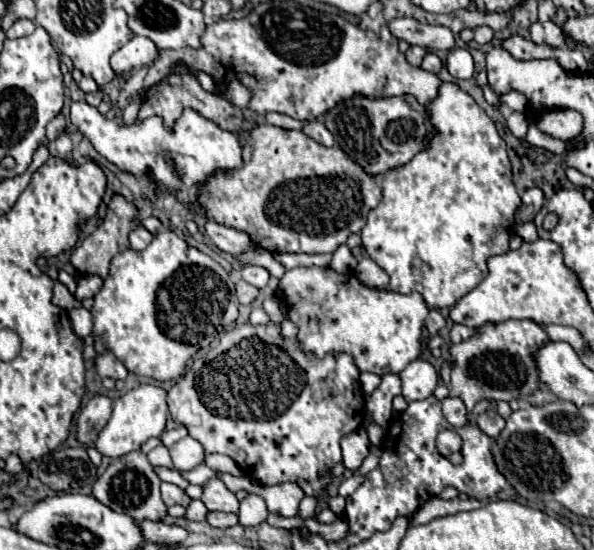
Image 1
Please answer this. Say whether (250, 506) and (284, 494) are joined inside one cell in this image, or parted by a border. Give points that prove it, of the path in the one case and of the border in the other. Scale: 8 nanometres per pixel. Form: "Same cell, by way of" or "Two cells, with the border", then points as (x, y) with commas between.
Two cells, with the border (249, 493), (258, 494), (258, 496), (262, 496), (262, 498), (264, 498), (264, 500), (266, 501), (266, 506), (268, 507), (269, 512)

